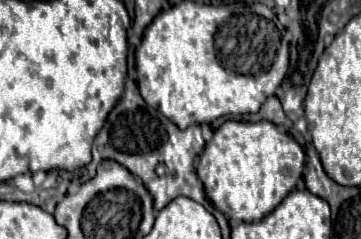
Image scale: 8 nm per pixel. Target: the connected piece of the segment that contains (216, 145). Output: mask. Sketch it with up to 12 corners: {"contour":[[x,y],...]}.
{"contour":[[225,121],[197,175],[221,213],[259,221],[305,153],[273,123]]}

